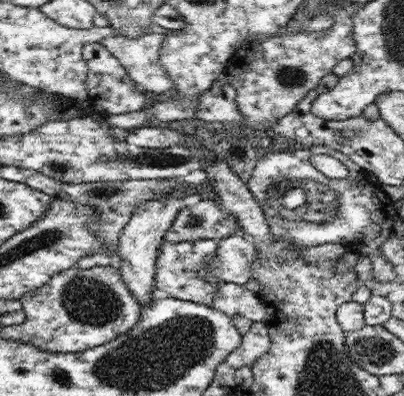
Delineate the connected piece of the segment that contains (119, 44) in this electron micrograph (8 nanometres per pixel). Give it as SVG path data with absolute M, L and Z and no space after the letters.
M156 33L144 34L138 39L129 39L119 34L116 37L107 36L101 43L120 60L130 78L143 91L152 95L172 94L175 89L174 82L168 77L159 58L159 49L164 39L165 35Z

